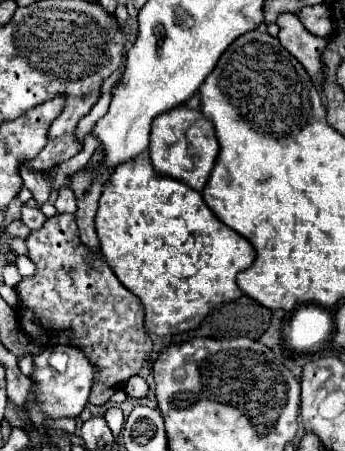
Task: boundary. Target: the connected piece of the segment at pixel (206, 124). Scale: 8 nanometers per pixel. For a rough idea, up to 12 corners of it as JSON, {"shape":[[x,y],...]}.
{"shape":[[178,106],[152,120],[158,174],[200,192],[218,140],[200,110]]}

